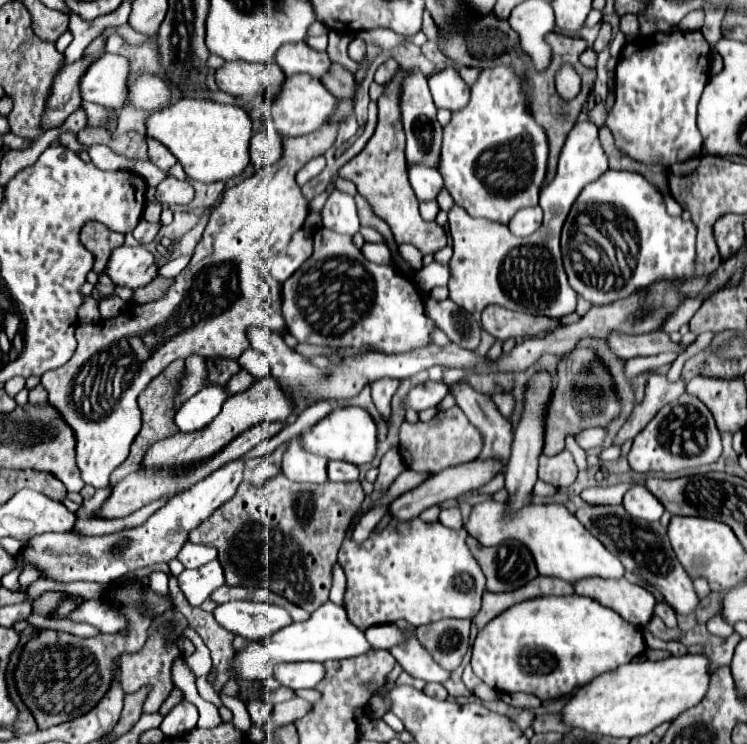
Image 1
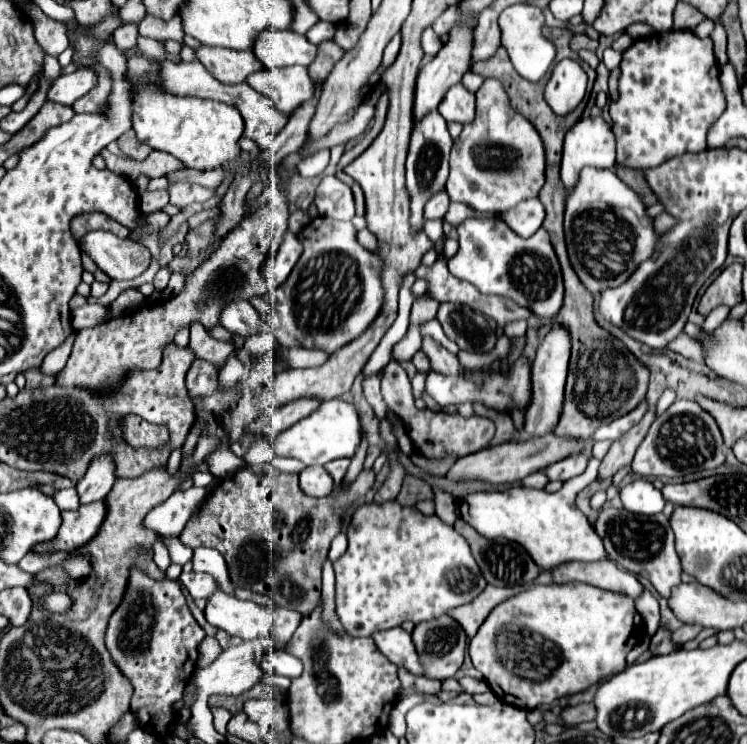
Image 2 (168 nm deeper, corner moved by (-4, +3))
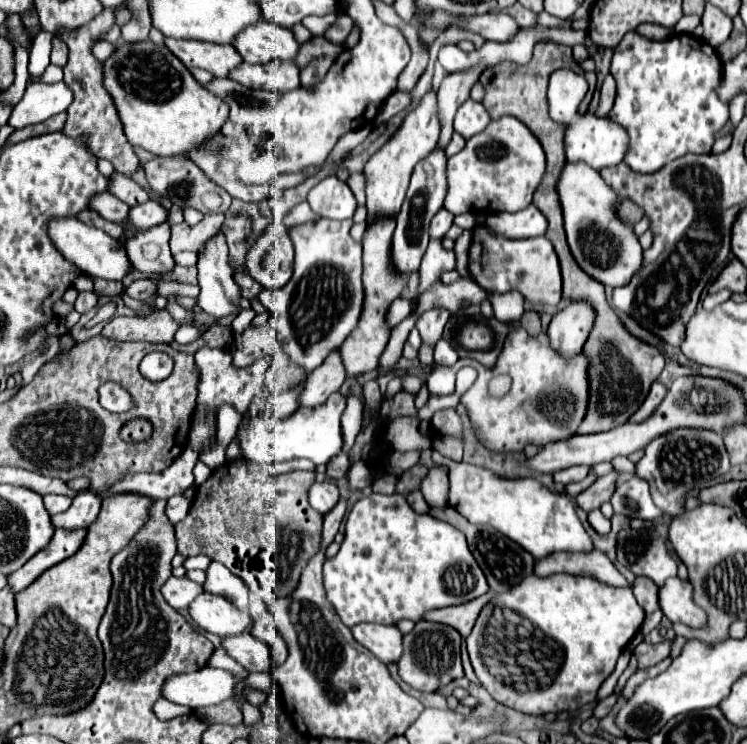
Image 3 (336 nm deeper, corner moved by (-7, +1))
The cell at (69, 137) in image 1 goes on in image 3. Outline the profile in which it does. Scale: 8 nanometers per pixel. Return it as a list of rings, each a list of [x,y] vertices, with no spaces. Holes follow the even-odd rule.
[[[156,156],[154,160],[146,162],[146,180],[156,194],[170,200],[178,208],[196,208],[204,214],[212,214],[212,212],[224,214],[232,202],[232,196],[224,188],[220,188],[218,184],[208,180],[202,174],[202,170],[184,156]],[[212,192],[214,192],[214,200],[210,196]],[[206,196],[210,196],[210,198],[204,200]]]

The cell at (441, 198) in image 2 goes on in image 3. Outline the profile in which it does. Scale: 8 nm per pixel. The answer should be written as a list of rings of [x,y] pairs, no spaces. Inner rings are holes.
[[[442,208],[442,210],[432,218],[430,238],[444,238],[444,234],[448,232],[448,228],[452,226],[452,220],[454,220],[454,216],[452,216],[448,210]]]

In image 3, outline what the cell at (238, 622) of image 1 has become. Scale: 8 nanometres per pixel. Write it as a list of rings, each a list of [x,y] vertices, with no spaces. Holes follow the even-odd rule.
[[[202,592],[188,606],[188,612],[198,628],[218,636],[242,634],[250,626],[248,614],[236,610],[230,602],[226,602],[226,598],[220,598],[210,592]]]

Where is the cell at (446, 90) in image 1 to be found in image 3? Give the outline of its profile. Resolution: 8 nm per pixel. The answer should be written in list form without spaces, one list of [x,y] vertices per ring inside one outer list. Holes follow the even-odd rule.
[[[466,100],[454,118],[454,130],[464,136],[466,140],[472,138],[474,134],[480,134],[486,126],[490,124],[490,116],[486,112],[486,108],[480,102],[474,100]]]

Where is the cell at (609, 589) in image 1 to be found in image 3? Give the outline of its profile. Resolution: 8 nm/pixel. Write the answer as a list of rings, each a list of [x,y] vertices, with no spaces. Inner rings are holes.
[[[590,550],[588,554],[558,552],[546,558],[540,558],[536,562],[538,562],[538,566],[534,566],[536,576],[552,576],[552,574],[566,572],[574,576],[590,576],[610,586],[628,586],[626,578],[616,570],[610,558],[600,550]]]

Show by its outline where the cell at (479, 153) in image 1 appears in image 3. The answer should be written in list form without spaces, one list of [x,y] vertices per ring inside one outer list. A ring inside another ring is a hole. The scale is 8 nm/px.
[[[512,116],[492,120],[488,128],[470,140],[448,160],[448,194],[444,208],[454,216],[464,212],[518,212],[532,204],[532,194],[542,182],[546,170],[544,150],[538,138]]]

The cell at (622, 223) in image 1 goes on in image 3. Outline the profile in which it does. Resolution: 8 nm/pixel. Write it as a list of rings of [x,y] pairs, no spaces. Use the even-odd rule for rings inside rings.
[[[566,162],[556,190],[562,206],[567,243],[578,266],[604,286],[618,288],[628,284],[636,274],[636,266],[642,262],[642,246],[638,244],[634,230],[624,226],[616,216],[616,194],[608,188],[602,176],[584,162]]]

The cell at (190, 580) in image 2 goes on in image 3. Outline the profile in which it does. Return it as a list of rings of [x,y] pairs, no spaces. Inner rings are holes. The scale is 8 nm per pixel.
[[[170,576],[162,586],[162,596],[174,610],[184,610],[188,604],[202,592],[202,586],[188,580],[188,578],[176,578]]]

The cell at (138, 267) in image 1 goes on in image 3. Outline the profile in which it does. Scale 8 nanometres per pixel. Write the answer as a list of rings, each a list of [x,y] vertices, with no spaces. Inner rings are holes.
[[[52,218],[48,222],[48,234],[54,242],[54,248],[60,250],[60,254],[74,266],[78,266],[84,274],[92,278],[104,278],[104,280],[122,280],[128,270],[132,268],[126,260],[126,250],[120,246],[114,238],[110,238],[106,232],[86,226],[78,218]]]

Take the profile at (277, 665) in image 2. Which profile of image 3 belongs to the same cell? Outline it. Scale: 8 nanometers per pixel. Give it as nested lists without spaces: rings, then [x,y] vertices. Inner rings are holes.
[[[248,632],[242,636],[222,638],[222,648],[228,652],[230,658],[242,664],[248,672],[270,672],[272,670],[270,648]]]

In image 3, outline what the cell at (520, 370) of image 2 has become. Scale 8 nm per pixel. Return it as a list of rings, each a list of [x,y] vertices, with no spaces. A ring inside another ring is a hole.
[[[514,328],[506,336],[506,344],[496,360],[498,364],[494,368],[486,368],[480,362],[472,358],[460,358],[454,366],[436,366],[428,376],[428,390],[434,394],[454,394],[456,390],[456,374],[462,366],[472,366],[478,370],[476,382],[462,394],[462,404],[466,406],[466,412],[472,420],[476,420],[476,438],[482,446],[486,446],[492,452],[522,452],[528,444],[536,444],[538,448],[546,446],[546,442],[558,442],[566,440],[578,434],[578,426],[582,418],[586,416],[588,406],[588,392],[590,382],[586,378],[586,354],[576,354],[574,358],[562,356],[558,350],[550,346],[550,340],[544,332],[536,336],[530,336],[524,328]],[[496,374],[506,374],[512,378],[512,386],[504,396],[492,396],[488,392],[488,382]]]

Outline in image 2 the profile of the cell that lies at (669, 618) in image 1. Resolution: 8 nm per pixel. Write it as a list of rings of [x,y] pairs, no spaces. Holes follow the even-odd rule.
[[[663,624],[659,630],[657,630],[657,634],[651,638],[651,652],[657,656],[657,654],[669,654],[669,652],[675,652],[677,650],[677,646],[673,644],[673,640],[671,640],[671,630]]]

